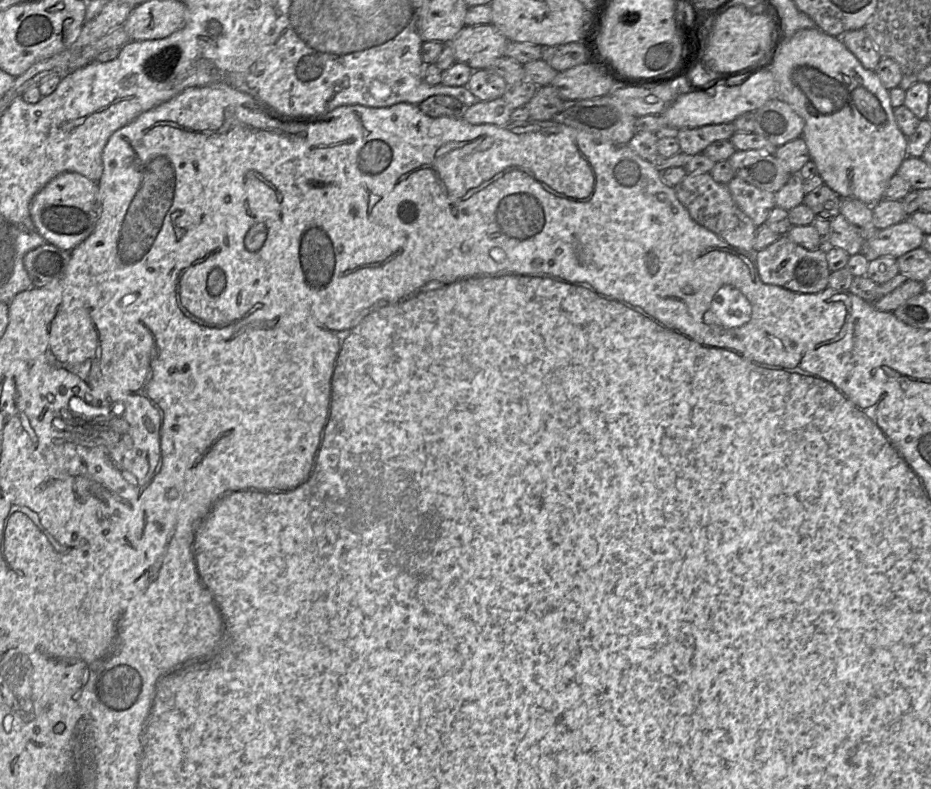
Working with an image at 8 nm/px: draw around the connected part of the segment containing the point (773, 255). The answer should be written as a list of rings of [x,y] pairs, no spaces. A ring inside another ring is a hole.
[[[781,235],[774,243],[756,253],[757,270],[765,284],[777,285],[796,293],[815,294],[828,286],[830,270],[825,248],[809,251]]]

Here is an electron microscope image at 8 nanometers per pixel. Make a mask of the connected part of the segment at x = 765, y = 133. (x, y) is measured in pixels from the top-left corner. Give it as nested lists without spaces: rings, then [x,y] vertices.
[[[772,99],[753,111],[755,131],[776,147],[802,137],[804,120],[786,102]]]

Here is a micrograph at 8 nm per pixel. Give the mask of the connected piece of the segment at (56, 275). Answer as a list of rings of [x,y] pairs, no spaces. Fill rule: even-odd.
[[[46,242],[27,252],[23,264],[33,287],[43,287],[65,275],[70,258],[71,251]]]

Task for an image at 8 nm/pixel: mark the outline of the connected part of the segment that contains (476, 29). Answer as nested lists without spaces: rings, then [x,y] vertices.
[[[490,23],[464,26],[449,44],[454,52],[456,62],[466,64],[474,71],[488,69],[494,60],[505,56],[508,42],[507,37]]]

